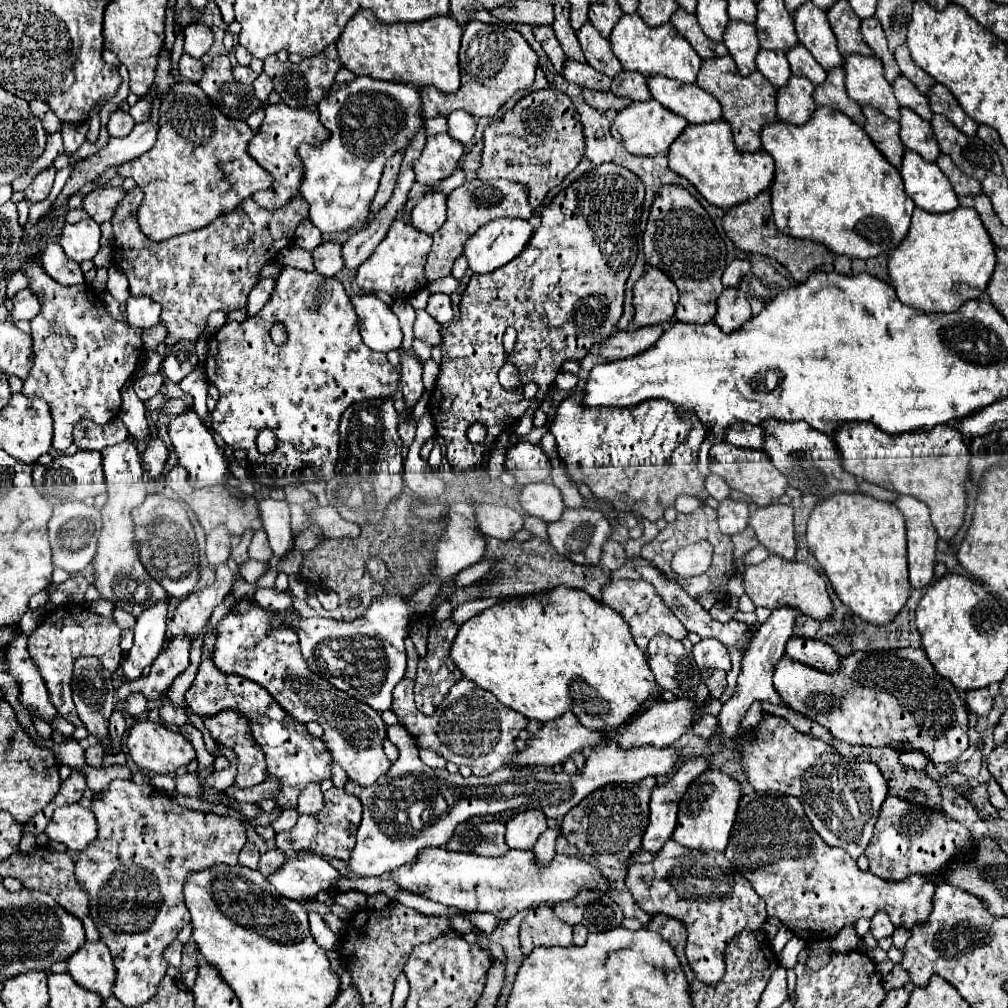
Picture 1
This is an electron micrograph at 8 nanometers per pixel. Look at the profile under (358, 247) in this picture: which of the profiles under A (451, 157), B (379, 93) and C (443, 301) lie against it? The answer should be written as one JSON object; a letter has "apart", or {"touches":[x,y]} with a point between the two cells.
{"A":{"touches":[418,158]},"B":{"touches":[410,142]},"C":"apart"}

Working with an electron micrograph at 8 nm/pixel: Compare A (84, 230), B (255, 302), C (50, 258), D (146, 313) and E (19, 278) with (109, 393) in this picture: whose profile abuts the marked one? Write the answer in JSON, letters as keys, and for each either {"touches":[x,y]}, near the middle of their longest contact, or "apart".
{"A":"apart","B":"apart","C":{"touches":[56,280]},"D":{"touches":[135,326]},"E":{"touches":[26,275]}}

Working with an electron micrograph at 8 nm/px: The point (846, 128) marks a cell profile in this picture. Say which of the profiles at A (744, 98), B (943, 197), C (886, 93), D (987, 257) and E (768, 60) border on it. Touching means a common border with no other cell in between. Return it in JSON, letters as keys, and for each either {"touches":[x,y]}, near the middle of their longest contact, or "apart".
{"A":{"touches":[761,131]},"B":{"touches":[903,188]},"C":"apart","D":{"touches":[906,232]},"E":"apart"}

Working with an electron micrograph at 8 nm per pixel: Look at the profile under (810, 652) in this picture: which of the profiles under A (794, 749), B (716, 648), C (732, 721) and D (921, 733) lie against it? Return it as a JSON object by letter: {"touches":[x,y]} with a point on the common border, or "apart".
{"A":"apart","B":"apart","C":{"touches":[786,644]},"D":{"touches":[813,666]}}

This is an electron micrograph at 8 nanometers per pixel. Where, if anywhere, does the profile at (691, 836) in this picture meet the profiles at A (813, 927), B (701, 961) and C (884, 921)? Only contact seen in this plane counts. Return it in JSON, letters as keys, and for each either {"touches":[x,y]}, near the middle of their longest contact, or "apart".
{"A":{"touches":[733,823]},"B":{"touches":[695,847]},"C":"apart"}

